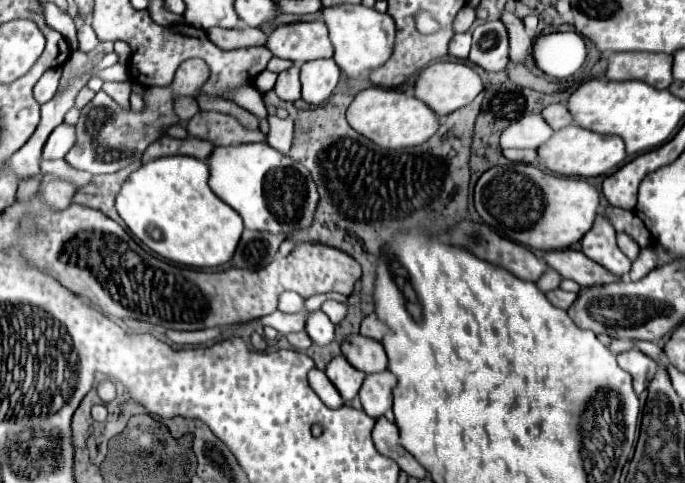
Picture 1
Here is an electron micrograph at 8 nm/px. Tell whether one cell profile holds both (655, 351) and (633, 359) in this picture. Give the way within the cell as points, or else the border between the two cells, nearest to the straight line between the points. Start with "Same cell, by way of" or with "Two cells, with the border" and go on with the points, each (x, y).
Two cells, with the border (634, 348), (637, 348), (639, 349), (639, 351), (642, 351), (645, 355), (647, 355), (647, 357), (652, 357), (655, 363)

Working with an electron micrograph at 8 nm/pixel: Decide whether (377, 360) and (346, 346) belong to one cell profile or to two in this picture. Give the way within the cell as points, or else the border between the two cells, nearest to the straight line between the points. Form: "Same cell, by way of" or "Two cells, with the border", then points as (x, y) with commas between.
Same cell, by way of (378, 361), (361, 360)

